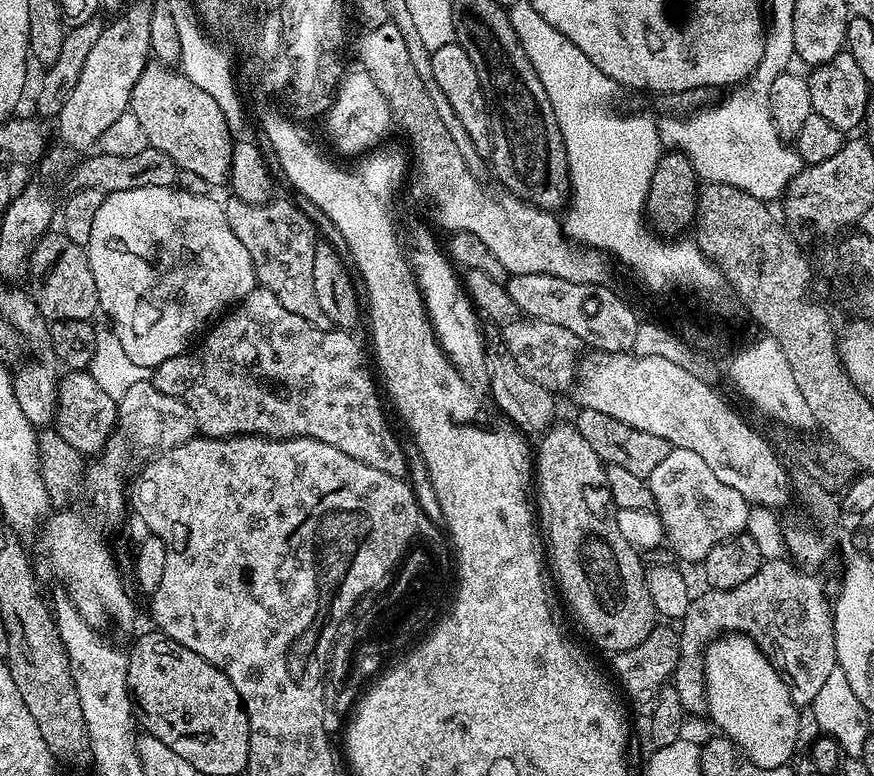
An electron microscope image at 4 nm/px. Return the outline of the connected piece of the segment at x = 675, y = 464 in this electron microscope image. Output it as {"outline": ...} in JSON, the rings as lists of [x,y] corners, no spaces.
{"outline":[[[673,448],[658,466],[646,477],[652,495],[654,511],[662,518],[667,547],[676,555],[677,561],[703,562],[706,554],[718,546],[718,542],[739,536],[747,526],[750,505],[734,486],[726,486],[702,462],[694,450]]]}

